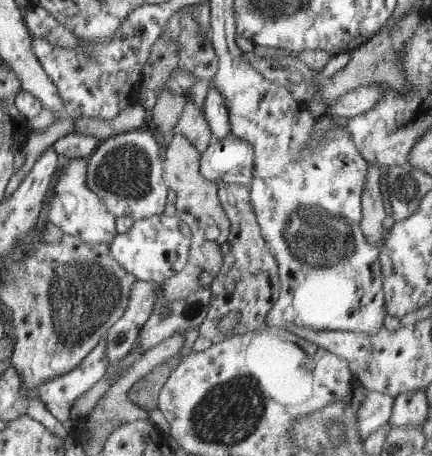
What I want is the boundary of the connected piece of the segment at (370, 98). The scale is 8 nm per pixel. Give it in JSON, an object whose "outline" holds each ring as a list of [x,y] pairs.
{"outline":[[[362,85],[347,92],[335,103],[325,103],[326,116],[337,116],[337,118],[349,118],[351,120],[358,115],[363,115],[365,110],[373,109],[379,99],[381,99],[379,86]]]}

